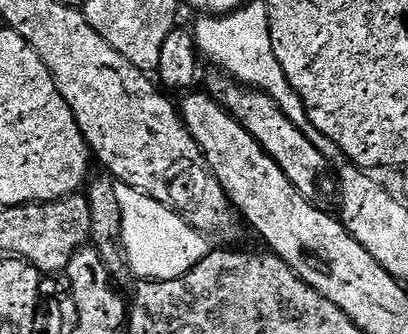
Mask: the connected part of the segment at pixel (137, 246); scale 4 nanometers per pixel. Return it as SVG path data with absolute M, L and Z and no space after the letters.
M115 185L116 198L122 211L122 235L120 246L124 264L137 279L170 281L189 273L211 252L210 242L205 234L191 228L178 213L163 203L140 193L135 187Z

